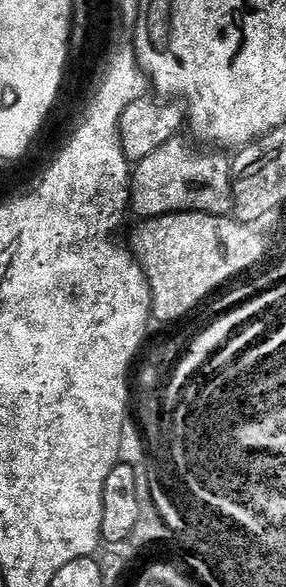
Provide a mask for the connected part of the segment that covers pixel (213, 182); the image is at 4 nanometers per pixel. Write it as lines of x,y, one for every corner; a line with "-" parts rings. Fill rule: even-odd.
182,138
168,140
149,157
134,164
130,172
130,204
132,200
132,208
140,218
156,220
175,212
201,212
215,216
226,216
232,212
232,165
229,157
220,153
223,151
192,144
187,144

